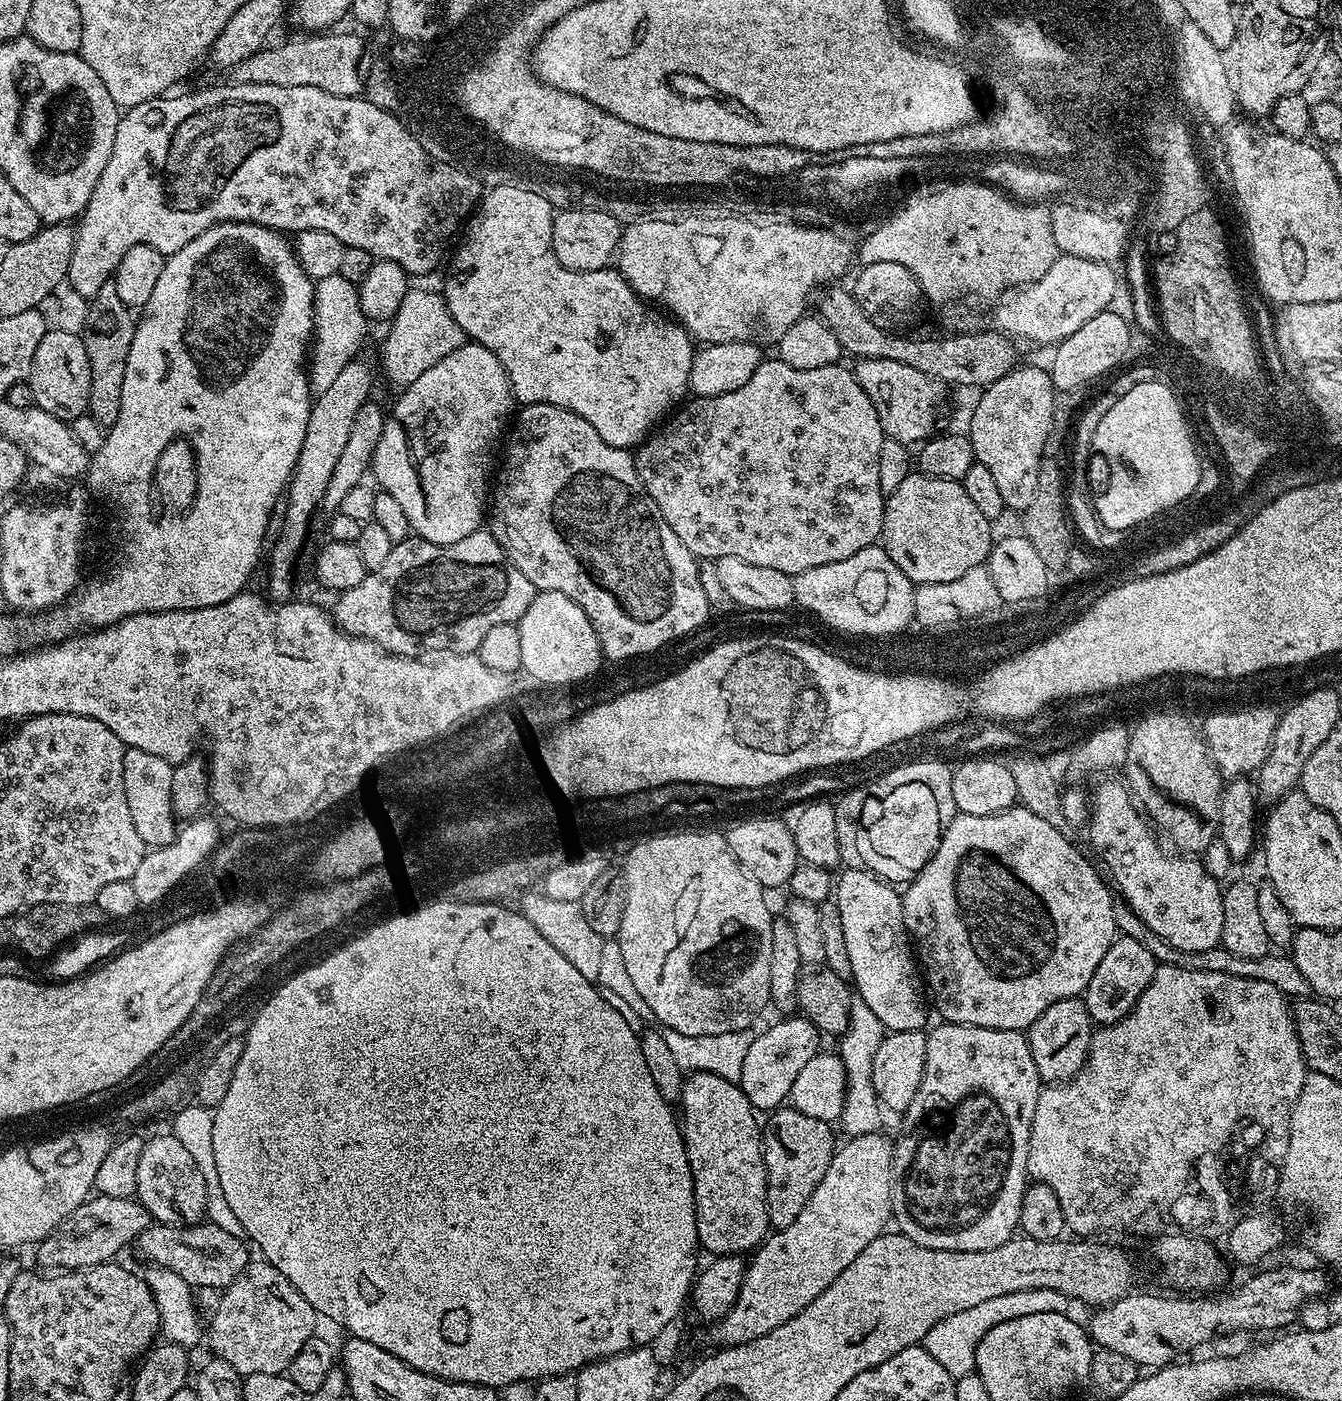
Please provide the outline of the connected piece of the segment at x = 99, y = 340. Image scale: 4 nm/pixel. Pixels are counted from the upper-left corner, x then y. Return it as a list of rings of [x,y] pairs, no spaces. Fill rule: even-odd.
[[[112,282],[104,284],[102,290],[98,290],[98,294],[91,297],[88,308],[89,316],[82,333],[86,358],[90,358],[90,402],[87,415],[92,416],[94,422],[98,422],[101,428],[107,430],[116,425],[118,414],[122,410],[122,381],[126,379],[126,362],[130,358],[130,342],[134,342],[137,321],[134,319],[133,309],[128,308],[122,298],[118,298],[118,290]]]

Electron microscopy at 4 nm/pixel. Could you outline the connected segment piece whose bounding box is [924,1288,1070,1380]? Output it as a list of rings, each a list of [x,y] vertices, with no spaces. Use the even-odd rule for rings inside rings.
[[[1035,1288],[1034,1290],[1018,1290],[1014,1294],[1001,1294],[998,1298],[990,1298],[979,1306],[973,1306],[971,1310],[962,1310],[938,1322],[938,1325],[927,1332],[924,1347],[931,1357],[936,1358],[953,1379],[957,1380],[975,1371],[977,1346],[994,1326],[1012,1321],[1014,1318],[1026,1318],[1026,1314],[1067,1313],[1068,1307],[1070,1307],[1068,1297],[1056,1290]]]

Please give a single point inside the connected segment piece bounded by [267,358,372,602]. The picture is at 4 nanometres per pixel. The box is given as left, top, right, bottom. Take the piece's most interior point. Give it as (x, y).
(333, 411)

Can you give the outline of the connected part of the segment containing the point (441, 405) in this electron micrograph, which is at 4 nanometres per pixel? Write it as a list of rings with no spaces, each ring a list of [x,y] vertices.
[[[465,342],[461,348],[446,354],[442,362],[430,366],[430,370],[422,370],[422,374],[401,392],[404,393],[397,398],[392,412],[390,408],[390,415],[384,421],[384,433],[378,438],[378,446],[372,454],[371,475],[376,475],[375,483],[383,491],[394,494],[406,518],[410,518],[412,532],[419,539],[453,544],[477,531],[481,527],[480,519],[486,516],[490,481],[494,476],[492,455],[495,452],[497,455],[514,405],[508,375],[502,362],[498,362],[490,350],[475,342]]]

